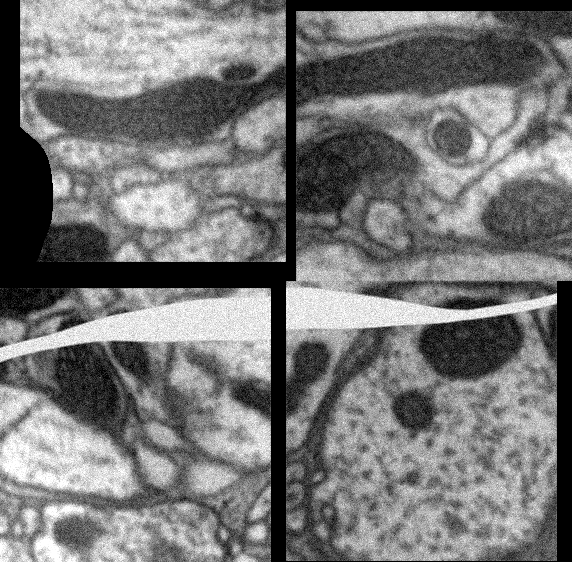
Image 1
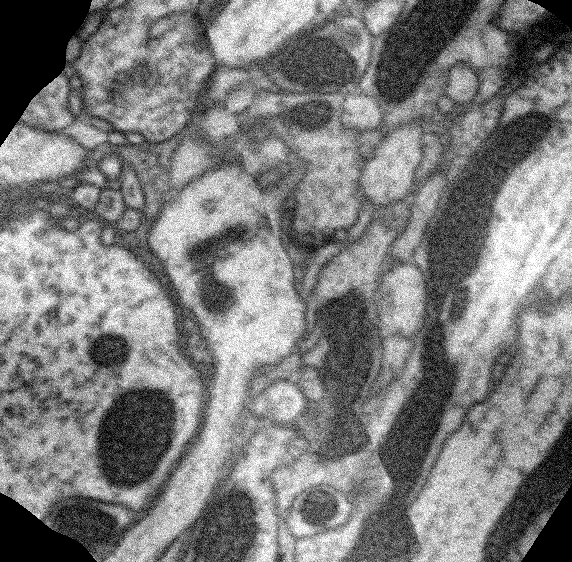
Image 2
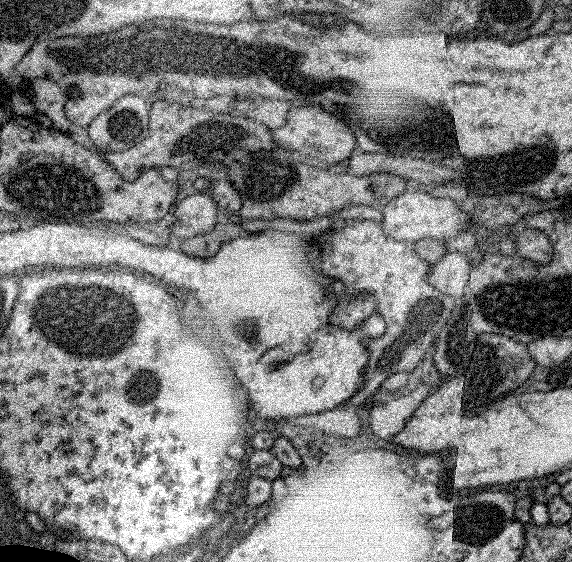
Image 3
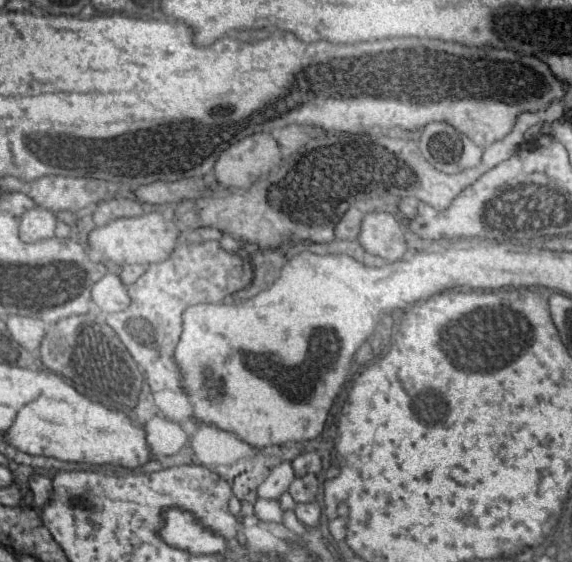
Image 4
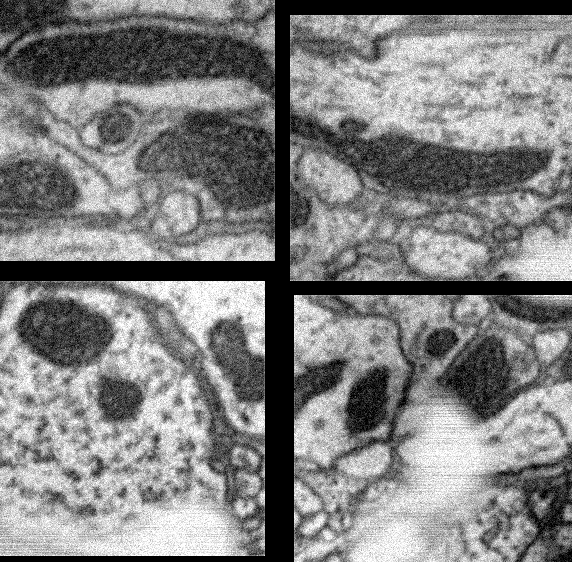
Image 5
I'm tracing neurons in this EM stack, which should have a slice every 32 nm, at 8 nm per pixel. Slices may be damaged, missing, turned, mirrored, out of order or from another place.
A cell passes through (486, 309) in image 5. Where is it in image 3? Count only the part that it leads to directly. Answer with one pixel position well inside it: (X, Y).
(451, 277)

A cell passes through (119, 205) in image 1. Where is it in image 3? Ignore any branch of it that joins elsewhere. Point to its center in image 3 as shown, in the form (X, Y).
(416, 216)

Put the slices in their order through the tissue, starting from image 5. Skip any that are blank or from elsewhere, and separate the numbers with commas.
5, 4, 1, 2, 3

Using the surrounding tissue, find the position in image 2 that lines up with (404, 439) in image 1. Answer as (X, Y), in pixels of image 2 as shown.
(90, 327)

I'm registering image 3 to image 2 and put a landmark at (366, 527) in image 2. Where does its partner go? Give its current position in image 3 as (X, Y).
(135, 76)

